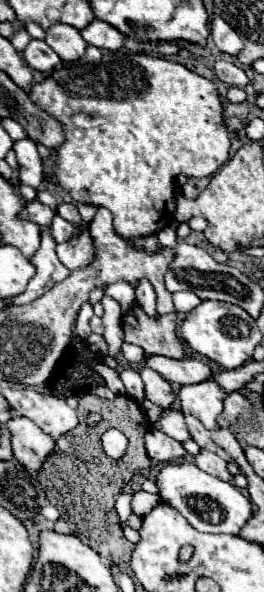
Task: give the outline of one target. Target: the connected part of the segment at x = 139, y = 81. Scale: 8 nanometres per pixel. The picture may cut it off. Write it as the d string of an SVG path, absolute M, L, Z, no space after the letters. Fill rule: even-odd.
M104 51L104 57L102 57L100 63L70 63L70 65L62 65L62 67L54 69L45 80L36 83L31 88L29 97L32 99L32 103L36 103L42 111L46 111L50 117L54 117L62 125L62 129L66 133L66 139L56 149L56 157L54 157L54 175L56 175L58 183L70 193L70 197L74 201L94 205L94 207L106 207L114 215L116 233L126 237L126 239L154 235L154 233L158 233L160 229L164 229L166 225L170 225L174 221L174 209L176 209L174 187L176 187L176 177L178 175L208 177L228 161L230 133L224 127L222 105L220 105L220 99L218 99L218 91L216 91L216 87L214 87L214 83L210 79L204 79L204 77L188 71L180 63L172 63L172 61L152 57L152 55L144 55L144 53L126 53L124 55L122 51L118 51L118 53ZM72 115L86 115L84 123L82 123L82 117L78 117L78 125L74 125Z

